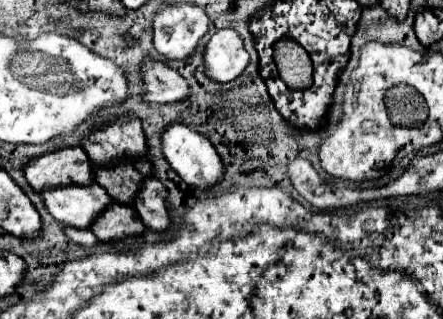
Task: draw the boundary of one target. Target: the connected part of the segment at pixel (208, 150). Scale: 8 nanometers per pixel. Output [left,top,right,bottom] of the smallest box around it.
[163,123,225,191]

